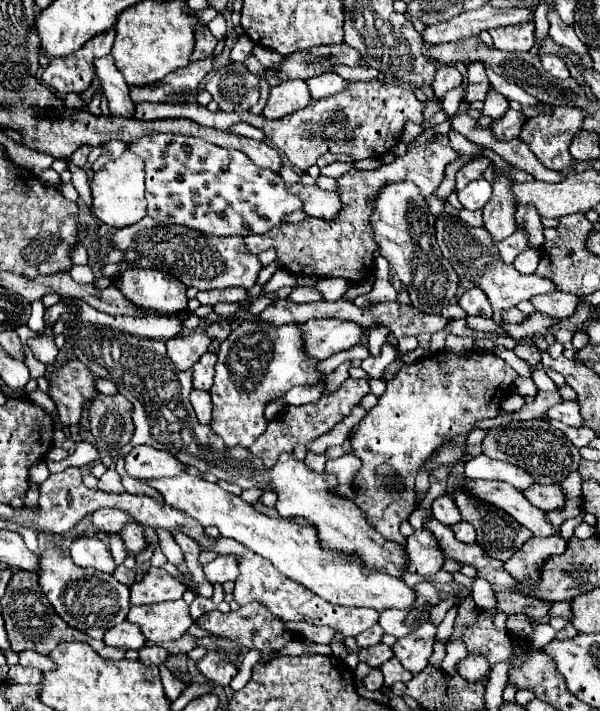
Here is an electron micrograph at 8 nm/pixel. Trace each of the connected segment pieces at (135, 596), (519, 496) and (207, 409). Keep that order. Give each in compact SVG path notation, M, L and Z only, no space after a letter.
M150 568L148 574L132 584L130 602L132 604L158 604L166 600L180 600L186 586L174 578L166 568Z
M464 478L460 486L466 486L466 490L472 496L476 494L476 498L490 502L494 506L500 506L518 524L528 528L534 536L546 538L546 536L560 534L560 530L548 522L546 512L532 506L528 502L528 498L520 490L516 490L514 486L508 486L508 484L496 482L496 480L468 480L468 478Z
M192 390L190 394L190 402L196 410L196 416L202 424L208 424L210 418L212 418L212 400L210 400L210 394L204 392L204 390Z

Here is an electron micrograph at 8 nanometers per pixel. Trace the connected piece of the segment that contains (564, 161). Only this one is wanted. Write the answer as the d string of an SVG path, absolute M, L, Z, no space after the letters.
M554 108L552 114L540 114L534 118L528 118L522 126L520 138L522 142L528 144L528 148L534 152L534 156L550 170L564 170L572 168L576 160L570 156L568 146L572 142L572 136L582 130L582 120L584 120L584 110L580 108Z

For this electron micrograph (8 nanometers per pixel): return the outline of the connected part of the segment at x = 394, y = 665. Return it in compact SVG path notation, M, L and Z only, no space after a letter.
M390 658L388 662L384 662L380 666L380 670L384 672L384 680L388 686L392 686L394 682L408 682L412 680L412 674L398 662L398 658Z

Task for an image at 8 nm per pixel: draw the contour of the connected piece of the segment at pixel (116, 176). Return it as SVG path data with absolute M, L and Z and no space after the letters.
M126 150L118 160L108 162L102 170L98 170L90 180L90 190L92 190L92 214L112 228L136 224L146 216L144 162L130 150Z

